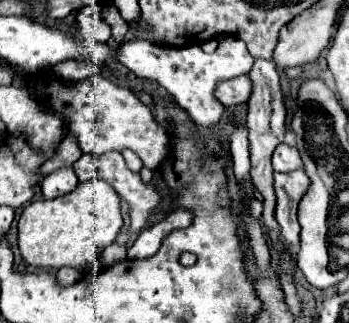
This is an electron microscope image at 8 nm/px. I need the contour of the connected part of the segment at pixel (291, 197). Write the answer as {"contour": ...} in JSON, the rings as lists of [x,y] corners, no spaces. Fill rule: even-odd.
{"contour":[[[305,170],[275,174],[275,192],[277,192],[275,218],[281,226],[283,240],[293,250],[299,246],[299,230],[301,230],[297,222],[297,208],[307,188],[309,188],[309,176],[305,174]]]}

